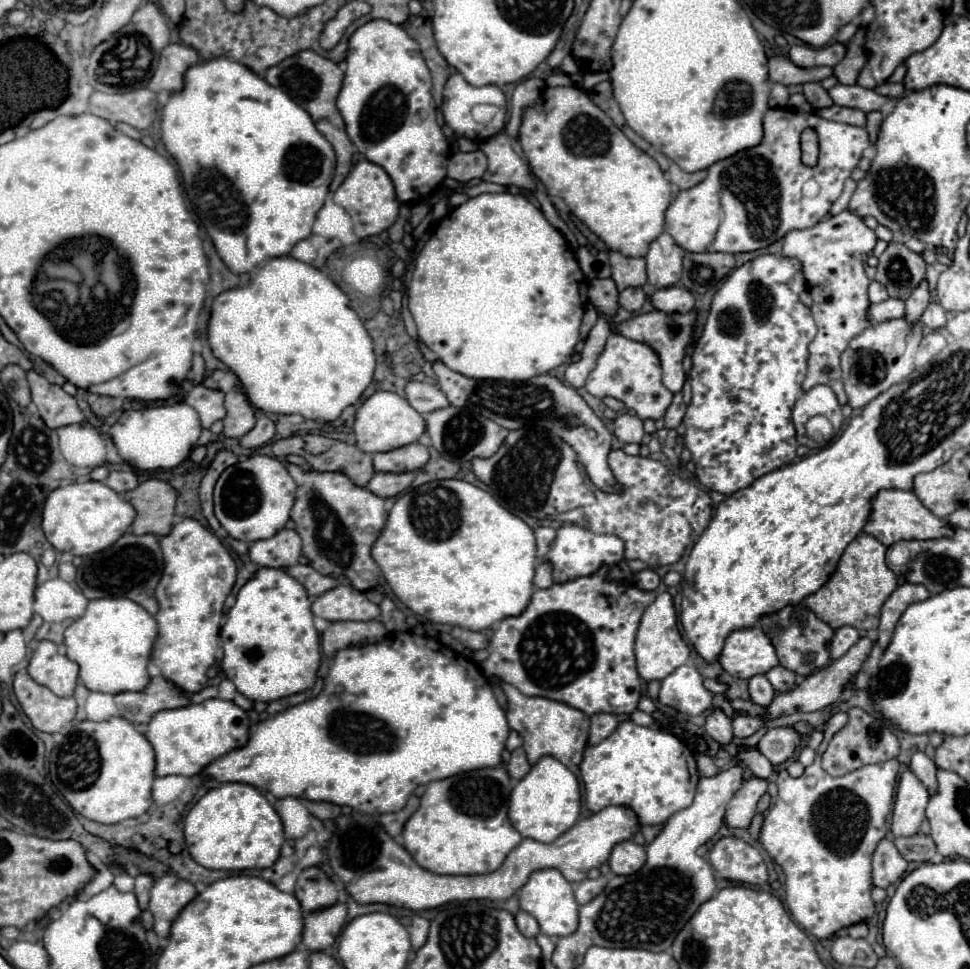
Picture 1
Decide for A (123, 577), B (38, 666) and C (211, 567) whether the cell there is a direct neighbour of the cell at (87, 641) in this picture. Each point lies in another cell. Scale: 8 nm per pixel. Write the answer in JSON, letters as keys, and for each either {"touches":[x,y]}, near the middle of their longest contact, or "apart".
{"A":{"touches":[128,599]},"B":{"touches":[75,662]},"C":{"touches":[155,639]}}

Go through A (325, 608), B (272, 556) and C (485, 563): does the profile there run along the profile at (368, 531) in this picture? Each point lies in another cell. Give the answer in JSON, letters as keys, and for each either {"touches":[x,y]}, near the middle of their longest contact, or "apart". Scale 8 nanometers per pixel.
{"A":{"touches":[354,587]},"B":{"touches":[300,539]},"C":{"touches":[374,542]}}

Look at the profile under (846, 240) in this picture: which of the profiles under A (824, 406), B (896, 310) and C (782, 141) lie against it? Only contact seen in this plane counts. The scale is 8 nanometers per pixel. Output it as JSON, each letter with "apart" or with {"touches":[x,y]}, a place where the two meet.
{"A":{"touches":[819,385]},"B":{"touches":[866,314]},"C":{"touches":[804,227]}}

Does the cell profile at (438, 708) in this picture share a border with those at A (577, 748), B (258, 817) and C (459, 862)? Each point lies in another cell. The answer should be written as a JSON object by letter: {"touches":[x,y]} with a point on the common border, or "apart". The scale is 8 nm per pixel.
{"A":{"touches":[507,720]},"B":{"touches":[239,782]},"C":{"touches":[463,772]}}

